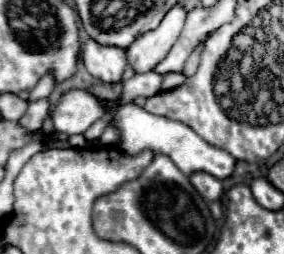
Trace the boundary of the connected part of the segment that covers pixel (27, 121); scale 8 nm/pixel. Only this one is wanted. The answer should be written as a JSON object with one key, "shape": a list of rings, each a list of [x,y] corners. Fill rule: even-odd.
{"shape":[[[43,98],[43,100],[37,100],[37,102],[29,102],[29,108],[25,112],[25,116],[19,120],[19,124],[23,128],[27,128],[29,132],[37,132],[41,130],[41,124],[47,116],[47,110],[49,110],[49,100]]]}

